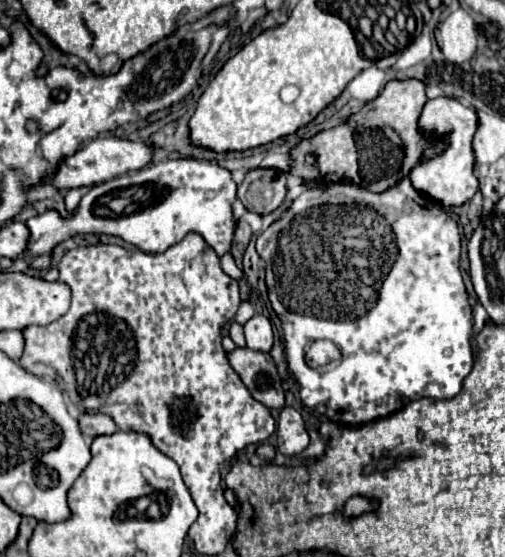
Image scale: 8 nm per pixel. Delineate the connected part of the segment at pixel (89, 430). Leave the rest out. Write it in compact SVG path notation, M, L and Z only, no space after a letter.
M84 412L84 414L80 414L78 422L80 422L80 430L90 438L100 436L100 434L116 432L114 420L110 420L110 416L106 416L106 414L88 414L88 412Z

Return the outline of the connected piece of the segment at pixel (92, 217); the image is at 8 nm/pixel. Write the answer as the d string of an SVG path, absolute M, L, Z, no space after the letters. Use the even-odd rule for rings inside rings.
M184 158L152 164L132 174L122 174L114 180L92 186L82 198L78 214L62 218L56 210L46 210L30 218L30 244L26 258L42 256L56 244L76 234L110 234L144 252L164 252L178 240L182 232L200 232L218 256L230 250L234 234L232 202L236 198L236 182L232 174L212 162Z

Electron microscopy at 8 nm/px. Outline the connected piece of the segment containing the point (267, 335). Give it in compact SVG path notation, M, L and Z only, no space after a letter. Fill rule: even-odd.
M262 314L252 316L246 324L244 324L244 334L246 334L246 346L260 350L260 352L270 352L272 348L272 326L268 322L268 318L264 318Z

